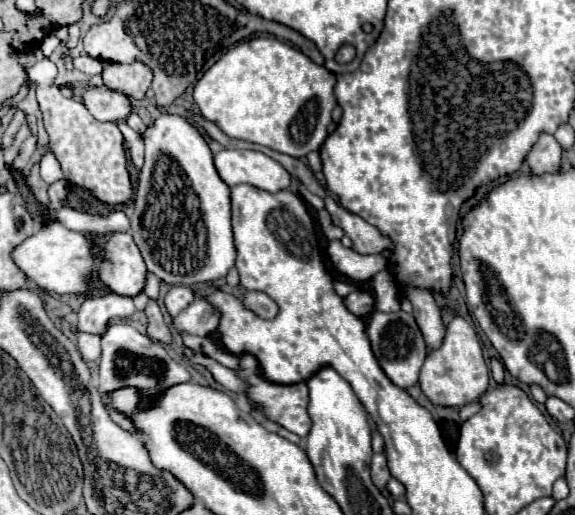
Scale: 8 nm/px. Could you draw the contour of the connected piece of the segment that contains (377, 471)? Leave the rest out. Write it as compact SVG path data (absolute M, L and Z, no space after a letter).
M375 453L373 455L373 461L371 461L371 479L373 483L383 491L387 481L391 479L391 473L389 473L389 467L387 467L387 457L385 453Z

